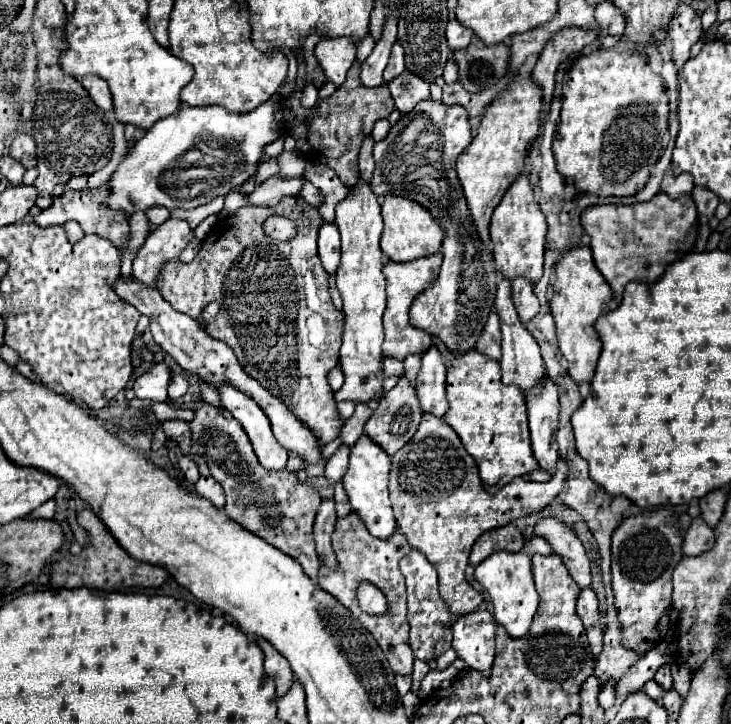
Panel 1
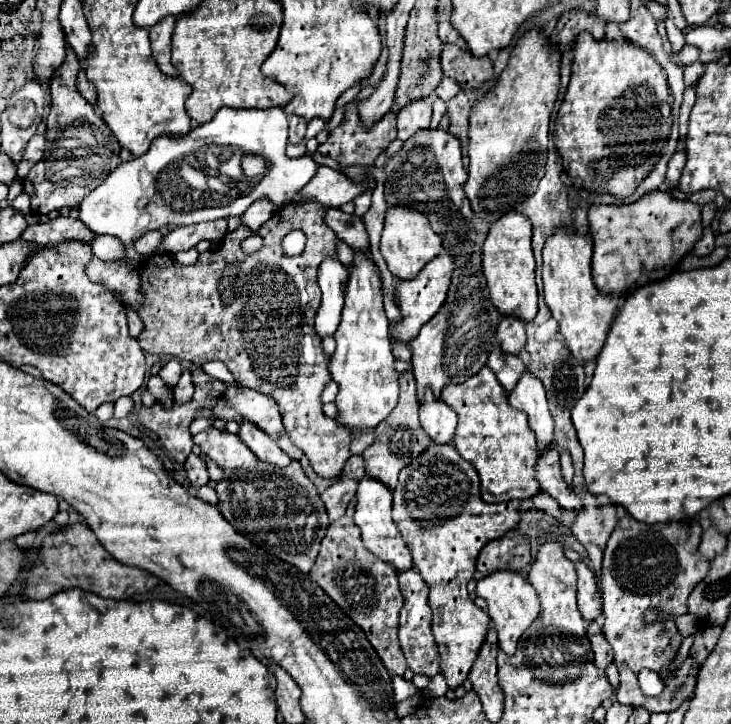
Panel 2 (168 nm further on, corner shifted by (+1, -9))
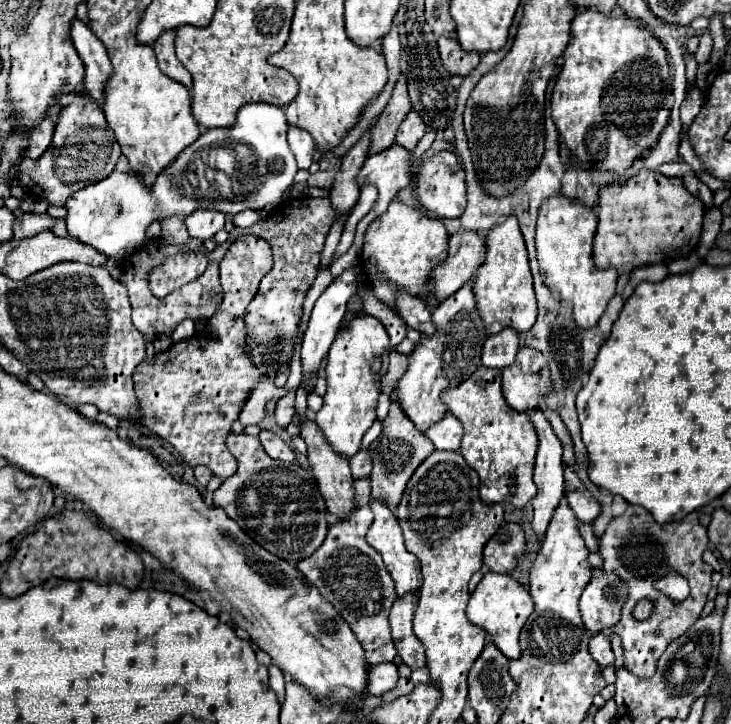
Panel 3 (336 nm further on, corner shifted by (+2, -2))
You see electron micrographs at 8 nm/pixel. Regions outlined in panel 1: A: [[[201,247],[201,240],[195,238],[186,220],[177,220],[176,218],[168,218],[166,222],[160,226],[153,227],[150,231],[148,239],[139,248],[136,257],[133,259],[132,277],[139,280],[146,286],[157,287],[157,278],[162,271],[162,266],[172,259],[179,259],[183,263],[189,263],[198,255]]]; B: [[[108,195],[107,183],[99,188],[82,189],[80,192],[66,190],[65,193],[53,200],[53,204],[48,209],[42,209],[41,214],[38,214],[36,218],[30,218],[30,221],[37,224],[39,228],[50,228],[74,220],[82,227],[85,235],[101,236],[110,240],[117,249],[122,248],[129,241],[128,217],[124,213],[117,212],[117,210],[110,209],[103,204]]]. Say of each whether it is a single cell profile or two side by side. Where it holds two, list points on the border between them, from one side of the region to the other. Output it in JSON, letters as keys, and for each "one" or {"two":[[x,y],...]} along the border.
{"A":{"two":[[193,236],[179,254],[179,258]]},"B":"one"}

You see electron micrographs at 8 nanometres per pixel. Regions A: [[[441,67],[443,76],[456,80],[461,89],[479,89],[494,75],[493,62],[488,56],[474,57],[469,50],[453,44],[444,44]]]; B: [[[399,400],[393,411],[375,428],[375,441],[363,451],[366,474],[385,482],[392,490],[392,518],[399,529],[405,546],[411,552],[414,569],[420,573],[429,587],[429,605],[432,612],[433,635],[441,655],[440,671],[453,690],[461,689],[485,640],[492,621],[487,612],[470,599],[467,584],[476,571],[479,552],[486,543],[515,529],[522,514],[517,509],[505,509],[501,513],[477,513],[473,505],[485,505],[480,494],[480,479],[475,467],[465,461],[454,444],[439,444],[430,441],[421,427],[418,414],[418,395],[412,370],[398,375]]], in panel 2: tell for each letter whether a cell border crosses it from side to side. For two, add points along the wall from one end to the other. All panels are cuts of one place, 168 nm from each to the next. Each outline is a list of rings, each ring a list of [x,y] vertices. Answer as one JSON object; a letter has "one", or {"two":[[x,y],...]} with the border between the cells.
{"A":"one","B":{"two":[[431,441],[398,472],[393,489]]}}

